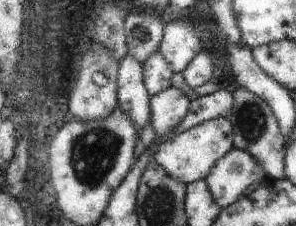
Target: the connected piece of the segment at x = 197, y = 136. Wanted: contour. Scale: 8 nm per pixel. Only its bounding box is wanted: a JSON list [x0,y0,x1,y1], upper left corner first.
[155,117,234,185]

